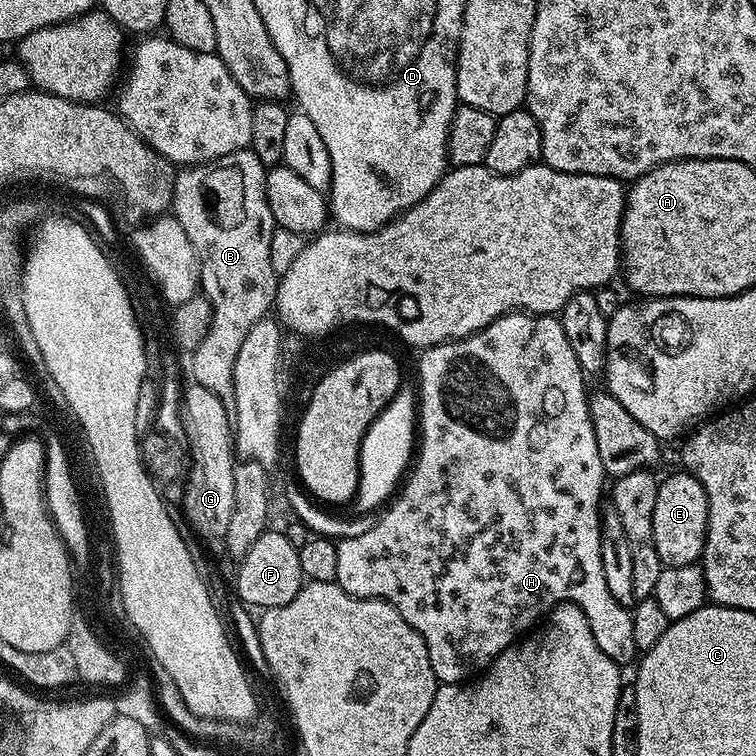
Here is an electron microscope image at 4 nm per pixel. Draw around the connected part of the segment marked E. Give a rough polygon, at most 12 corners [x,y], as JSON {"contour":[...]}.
{"contour":[[677,470],[660,480],[654,542],[666,566],[704,555],[708,499]]}

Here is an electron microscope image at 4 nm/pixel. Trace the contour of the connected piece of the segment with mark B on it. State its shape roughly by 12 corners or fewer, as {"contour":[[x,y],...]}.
{"contour":[[266,166],[176,173],[171,215],[212,303],[192,377],[235,418],[234,362],[276,303]]}

